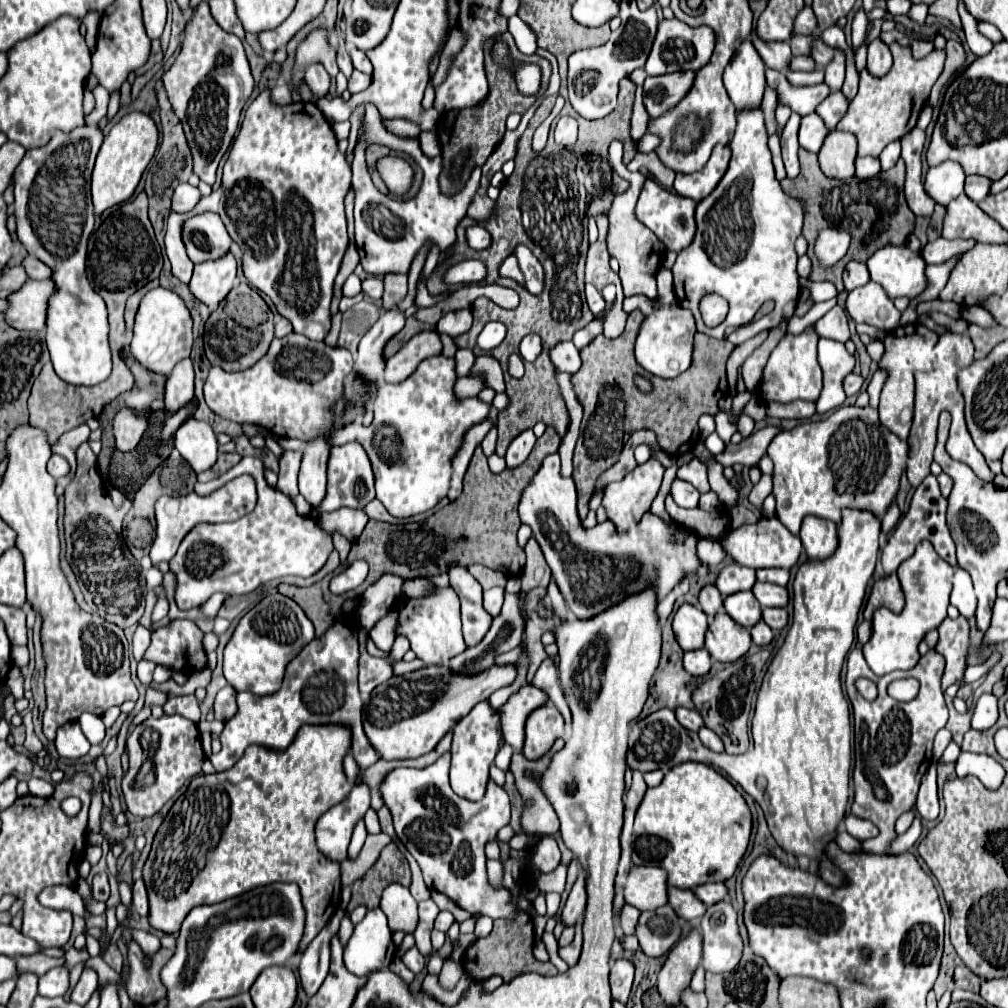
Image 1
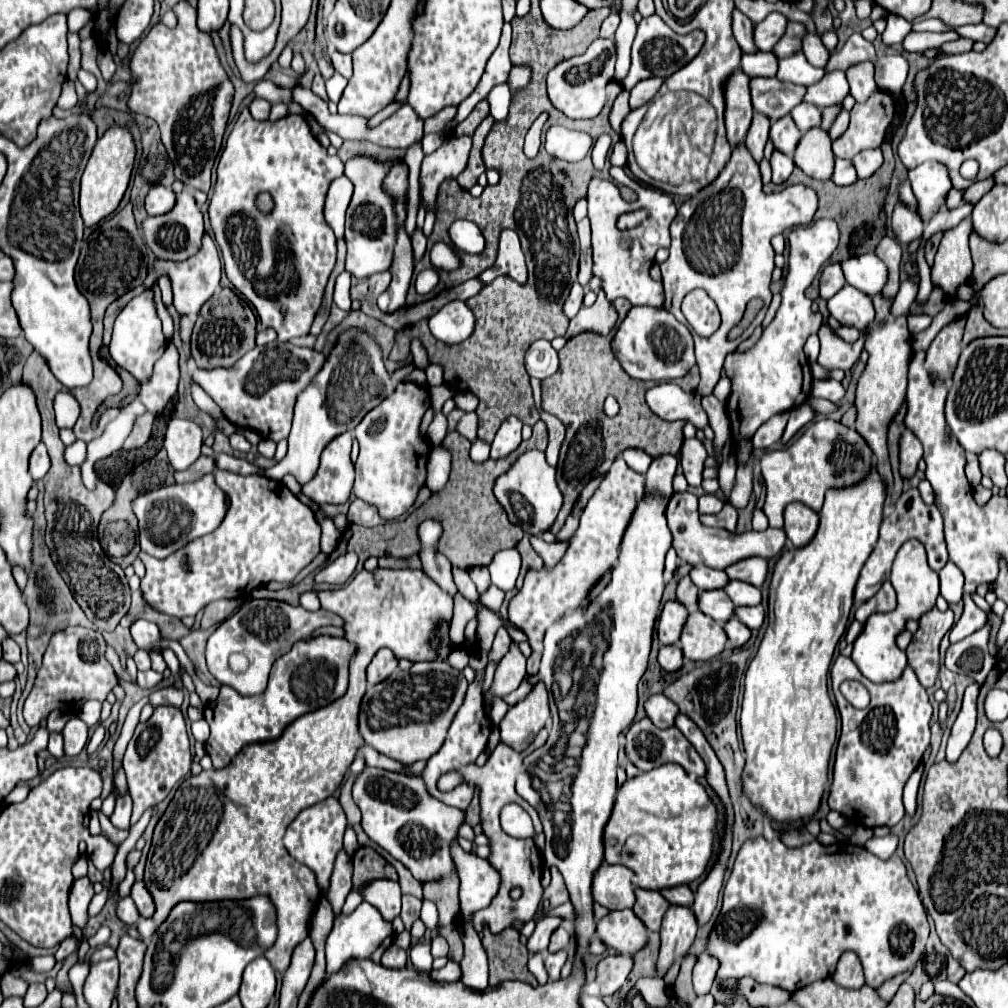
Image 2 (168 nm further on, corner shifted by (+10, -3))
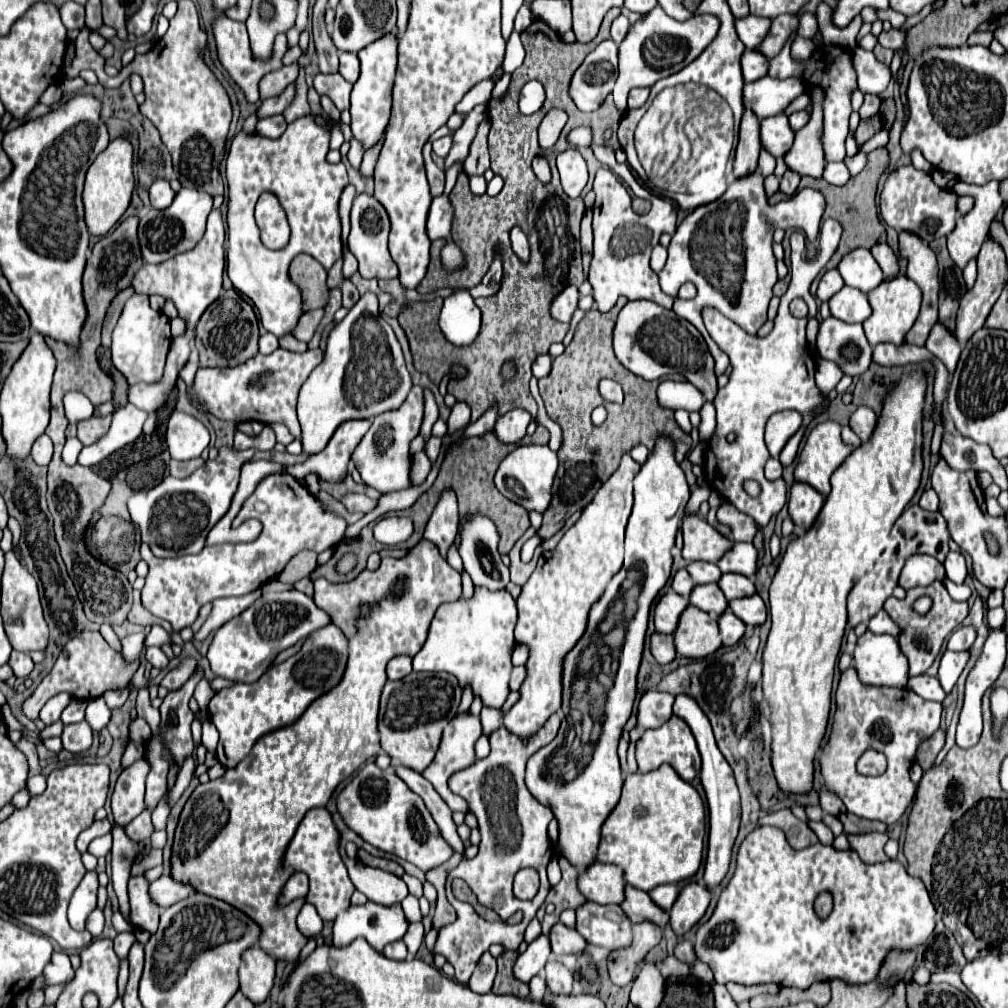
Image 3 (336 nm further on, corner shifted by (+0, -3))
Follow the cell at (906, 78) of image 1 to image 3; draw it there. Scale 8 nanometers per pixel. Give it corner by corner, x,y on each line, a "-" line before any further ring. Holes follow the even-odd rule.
876,116
872,122
860,122
860,126
858,126
858,130
856,130
856,140
858,140
858,144
866,142
868,138
872,138
880,128
882,128
882,118
880,118
880,116

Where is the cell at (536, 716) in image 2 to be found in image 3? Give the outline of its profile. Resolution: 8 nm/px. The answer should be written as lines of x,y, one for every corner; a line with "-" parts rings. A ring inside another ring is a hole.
624,454
620,460
620,466
614,470
614,474
602,484
602,488
596,492
594,500
582,510
582,516
578,522
566,530
562,540
552,552
546,552
530,576
530,580
522,586
522,592
518,596
518,624
516,624
516,642
526,644
530,654
526,662
526,678
520,686
520,698
518,702
504,714
504,726
518,734
520,738
528,740
532,734
540,730
540,726
560,708
562,704
562,664
564,656
576,646
576,640
584,634
584,628
588,624
588,608
600,596
604,594
604,588
612,580
612,576
622,568
624,558
624,528
628,522
628,516
632,512
632,480
638,474
640,464
632,460
630,454

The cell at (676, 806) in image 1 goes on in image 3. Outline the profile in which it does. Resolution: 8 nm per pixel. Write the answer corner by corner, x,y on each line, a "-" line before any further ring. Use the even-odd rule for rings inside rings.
664,764
648,774
626,776
620,802
602,824
596,860
620,866
628,884
648,892
660,884
690,880
700,868
704,838
706,810
700,794

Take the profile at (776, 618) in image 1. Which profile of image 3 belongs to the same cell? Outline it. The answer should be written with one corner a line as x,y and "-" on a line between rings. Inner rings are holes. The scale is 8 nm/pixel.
758,594
744,596
728,602
728,608
746,624
746,626
758,626
766,620
766,606

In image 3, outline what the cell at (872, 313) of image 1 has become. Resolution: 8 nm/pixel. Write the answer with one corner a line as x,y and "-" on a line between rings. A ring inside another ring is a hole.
844,286
840,292
836,292
828,300
828,304
830,304
830,314
834,318
840,318
842,322
862,322
872,314
866,294
850,286

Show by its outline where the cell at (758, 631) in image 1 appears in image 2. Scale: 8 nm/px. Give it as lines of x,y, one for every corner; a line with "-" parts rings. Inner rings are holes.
732,618
730,622
726,622
724,630
728,634
728,646
730,648
742,648
752,636
750,628
746,628
746,624
742,624
738,618

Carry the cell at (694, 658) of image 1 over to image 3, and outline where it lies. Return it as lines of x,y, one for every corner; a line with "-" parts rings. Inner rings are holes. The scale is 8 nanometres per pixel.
654,632
650,636
650,652
656,658
658,664
668,664
676,658
676,650
674,650
674,642
670,634
658,634

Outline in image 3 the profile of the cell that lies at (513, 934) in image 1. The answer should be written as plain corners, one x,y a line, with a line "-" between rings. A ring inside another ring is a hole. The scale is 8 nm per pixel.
506,950
504,956
498,958
498,974
492,986
492,994
514,994
514,996
528,996
528,984
522,984
518,980
514,980
512,976
512,966
516,962
516,952

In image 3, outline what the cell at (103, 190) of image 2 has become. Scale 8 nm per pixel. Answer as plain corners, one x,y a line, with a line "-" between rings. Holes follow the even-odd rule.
116,138
108,144
104,152
96,156
96,160
90,164
86,172
84,182
84,220
88,226
88,232
94,236
104,236
126,212
130,204
130,196
134,190
134,174
132,174
132,144
124,138

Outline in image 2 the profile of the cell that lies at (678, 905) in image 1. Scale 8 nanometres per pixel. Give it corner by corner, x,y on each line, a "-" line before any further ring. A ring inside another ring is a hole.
644,888
636,890
636,904
632,910
636,912
638,918
642,918
642,922
650,932
660,930
662,916
666,914
668,908
670,908
670,902
660,892
650,892

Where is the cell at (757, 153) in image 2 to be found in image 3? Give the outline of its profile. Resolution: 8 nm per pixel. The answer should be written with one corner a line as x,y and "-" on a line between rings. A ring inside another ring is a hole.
762,150
760,152
760,162
758,162
758,172
766,178
766,176
770,176
774,172
774,166
776,166
774,156
770,156
766,150

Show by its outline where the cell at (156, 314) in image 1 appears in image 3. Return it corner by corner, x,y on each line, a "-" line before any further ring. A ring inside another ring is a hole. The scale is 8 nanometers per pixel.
134,294
126,300
120,320
112,330
112,364
118,372
124,374
128,384
160,382
164,374
166,354
170,348
170,320
166,314
156,312
148,304
148,296

